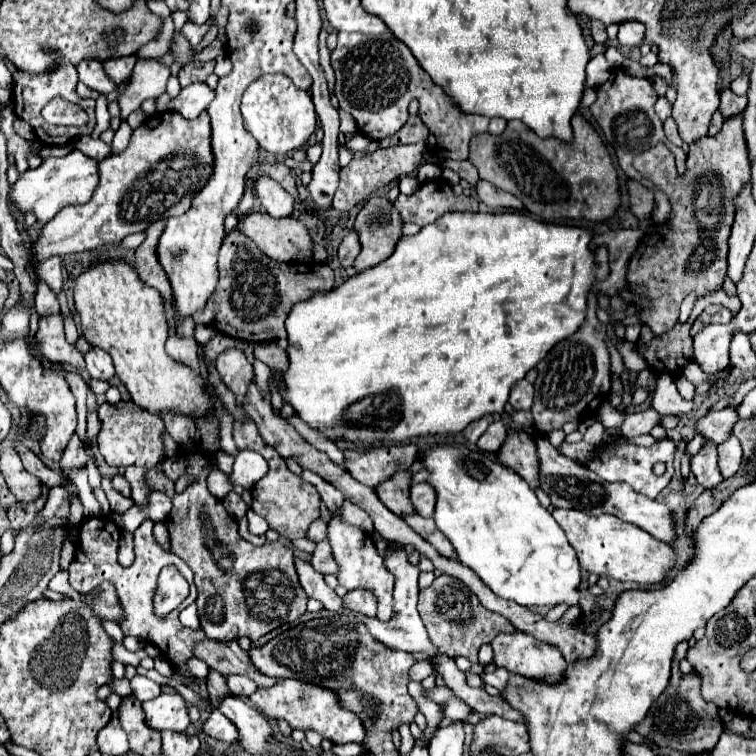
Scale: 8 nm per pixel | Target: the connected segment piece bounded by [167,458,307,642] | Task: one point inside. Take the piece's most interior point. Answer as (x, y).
(243, 590)

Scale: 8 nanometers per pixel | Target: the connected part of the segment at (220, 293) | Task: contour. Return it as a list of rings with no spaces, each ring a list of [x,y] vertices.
[[[237,230],[229,232],[223,238],[217,268],[219,284],[215,288],[215,294],[213,298],[209,298],[205,310],[195,314],[193,320],[197,324],[205,324],[223,332],[225,336],[253,344],[287,340],[285,320],[291,308],[297,302],[309,300],[317,292],[329,292],[335,286],[333,270],[327,264],[275,262]]]

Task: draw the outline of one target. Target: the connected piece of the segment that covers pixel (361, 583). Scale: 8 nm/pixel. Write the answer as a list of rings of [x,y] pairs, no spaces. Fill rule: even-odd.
[[[337,516],[331,518],[329,522],[329,542],[335,554],[335,560],[339,562],[339,572],[337,572],[337,580],[341,586],[345,586],[347,590],[355,590],[355,588],[367,588],[373,590],[377,600],[379,600],[379,610],[377,610],[377,618],[379,620],[387,620],[391,618],[391,610],[393,610],[393,584],[395,584],[395,576],[385,568],[383,558],[379,556],[375,542],[371,540],[371,536],[367,536],[363,530],[343,524]]]

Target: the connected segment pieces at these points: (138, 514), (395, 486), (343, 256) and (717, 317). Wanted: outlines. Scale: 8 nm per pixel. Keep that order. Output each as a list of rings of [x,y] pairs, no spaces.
[[[133,506],[131,510],[127,510],[127,512],[123,514],[121,522],[123,522],[125,532],[135,532],[137,526],[143,522],[143,512],[141,512],[137,506]]]
[[[397,472],[393,474],[389,480],[381,482],[375,492],[379,496],[379,500],[395,514],[403,516],[403,514],[411,514],[415,512],[409,504],[409,498],[407,498],[407,490],[409,490],[409,472]]]
[[[351,230],[351,232],[343,238],[343,242],[341,242],[341,246],[339,246],[339,260],[341,260],[341,266],[343,266],[343,268],[349,268],[349,266],[353,264],[353,260],[357,258],[359,252],[361,252],[359,234],[357,234],[357,230]]]
[[[709,306],[703,310],[703,314],[693,322],[691,334],[695,334],[699,328],[703,328],[705,324],[727,324],[733,318],[733,314],[725,308],[725,306]]]

